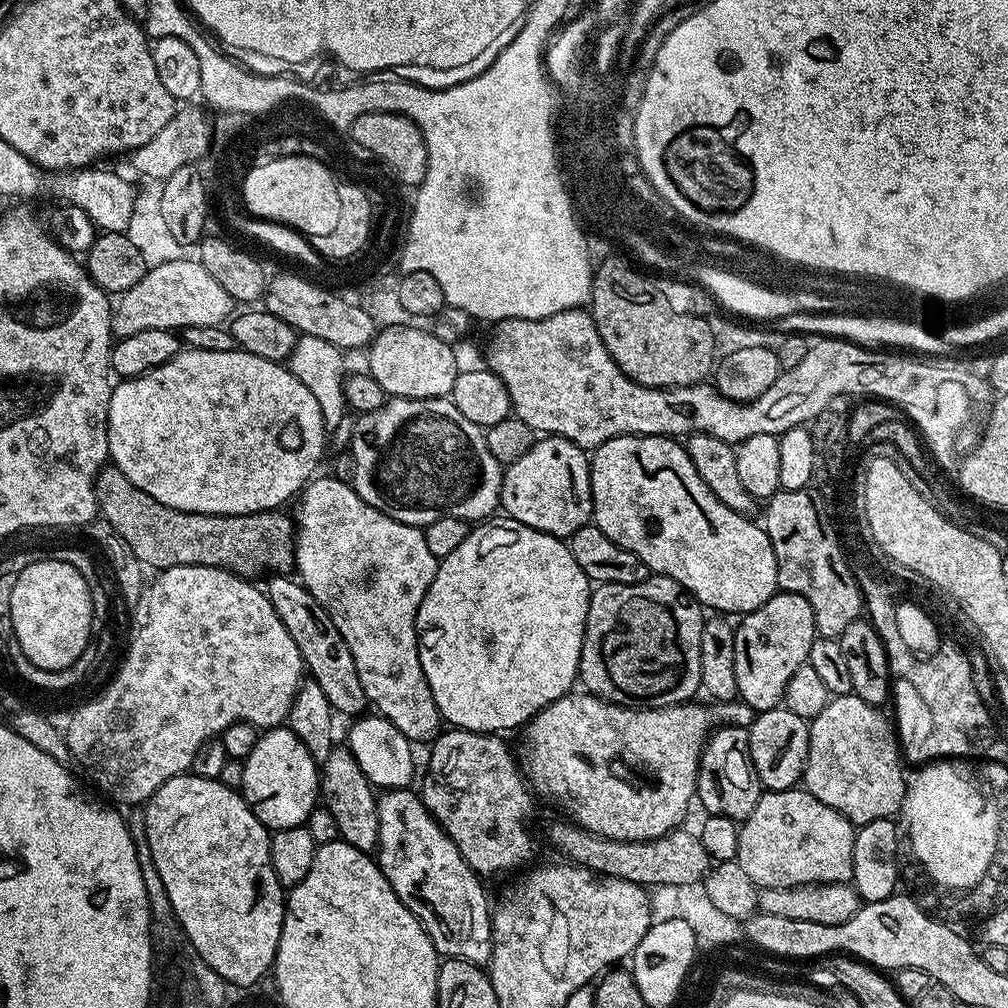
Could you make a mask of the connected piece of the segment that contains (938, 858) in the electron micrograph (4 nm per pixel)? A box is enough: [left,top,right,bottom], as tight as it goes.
[903,762,994,885]

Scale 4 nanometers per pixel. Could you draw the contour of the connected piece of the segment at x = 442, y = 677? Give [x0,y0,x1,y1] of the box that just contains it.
[416,514,589,734]

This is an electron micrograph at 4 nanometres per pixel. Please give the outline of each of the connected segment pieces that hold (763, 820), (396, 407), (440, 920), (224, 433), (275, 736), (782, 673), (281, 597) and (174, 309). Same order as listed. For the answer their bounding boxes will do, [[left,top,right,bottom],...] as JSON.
[[735,786,857,888],[350,396,502,526],[376,787,492,965],[108,348,326,516],[243,726,318,830],[734,590,818,714],[267,574,369,718],[112,258,234,338]]

